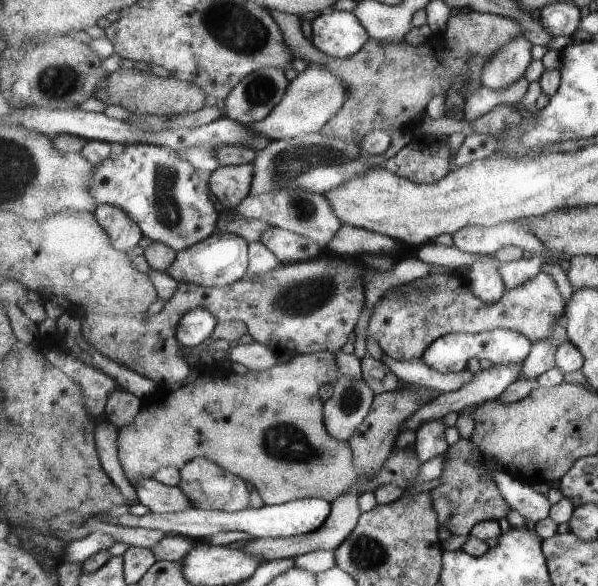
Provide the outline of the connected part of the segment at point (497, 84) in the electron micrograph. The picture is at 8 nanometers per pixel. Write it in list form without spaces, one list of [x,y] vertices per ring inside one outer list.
[[[520,33],[510,43],[498,49],[484,65],[481,76],[483,85],[491,89],[507,89],[525,77],[530,63],[534,61],[532,46],[534,43]]]

